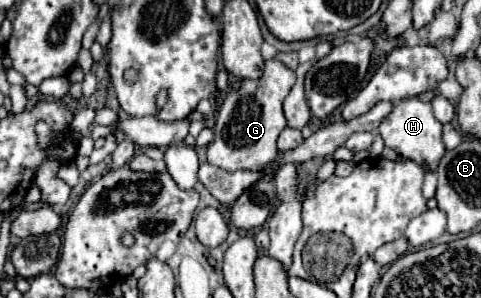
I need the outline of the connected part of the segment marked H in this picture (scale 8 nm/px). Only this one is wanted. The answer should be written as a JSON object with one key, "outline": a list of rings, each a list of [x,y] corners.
{"outline":[[[405,99],[399,105],[395,105],[391,115],[379,125],[379,133],[381,133],[383,141],[385,141],[385,145],[391,147],[393,151],[397,151],[401,157],[411,159],[421,167],[429,163],[429,171],[437,169],[439,159],[447,151],[443,141],[441,141],[443,125],[435,119],[431,103],[423,103],[419,99]]]}

